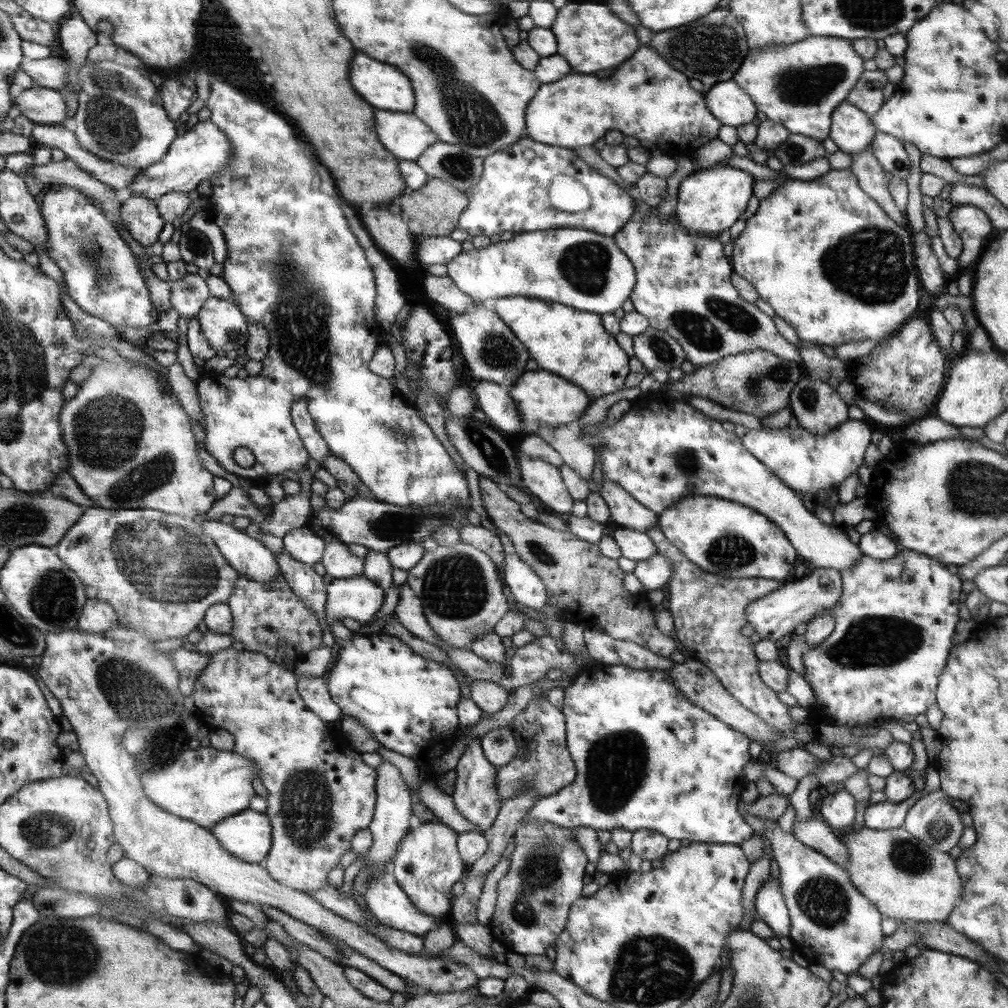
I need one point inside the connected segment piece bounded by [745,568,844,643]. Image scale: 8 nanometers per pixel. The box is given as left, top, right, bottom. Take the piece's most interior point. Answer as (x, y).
(773, 616)

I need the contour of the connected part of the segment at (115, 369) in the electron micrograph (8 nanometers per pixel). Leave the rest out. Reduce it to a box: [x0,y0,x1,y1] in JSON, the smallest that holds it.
[61,359,216,518]

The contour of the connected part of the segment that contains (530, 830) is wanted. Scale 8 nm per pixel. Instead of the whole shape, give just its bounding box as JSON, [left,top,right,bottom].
[491,820,589,954]

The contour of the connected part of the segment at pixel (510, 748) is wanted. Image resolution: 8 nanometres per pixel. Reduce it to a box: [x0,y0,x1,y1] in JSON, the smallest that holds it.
[480,726,520,768]

